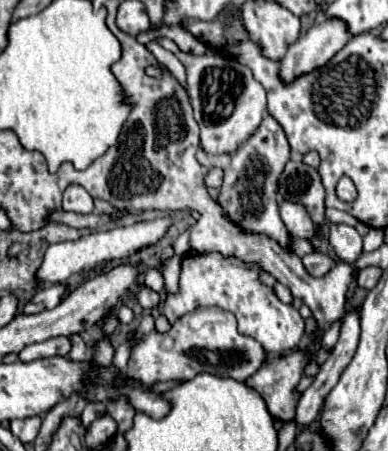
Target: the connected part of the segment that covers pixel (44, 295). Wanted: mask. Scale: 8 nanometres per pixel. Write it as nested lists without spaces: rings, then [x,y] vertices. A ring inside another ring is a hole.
[[[53,284],[53,286],[43,286],[25,306],[25,314],[37,314],[41,310],[47,310],[47,308],[55,308],[63,294],[67,292],[67,284]]]

